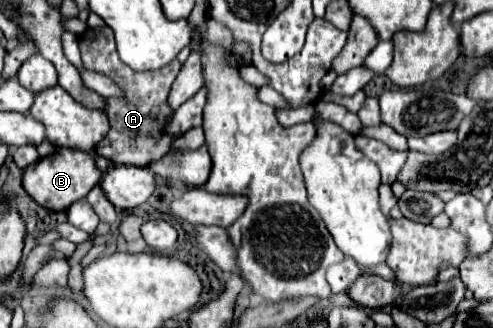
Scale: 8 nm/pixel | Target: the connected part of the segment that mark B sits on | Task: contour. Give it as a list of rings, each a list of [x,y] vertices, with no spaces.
[[[62,147],[56,149],[50,157],[42,157],[40,161],[36,161],[36,165],[30,165],[24,171],[22,185],[28,191],[28,195],[42,207],[52,211],[64,211],[74,201],[86,197],[100,183],[100,179],[102,179],[102,171],[98,169],[96,159],[90,151]]]

